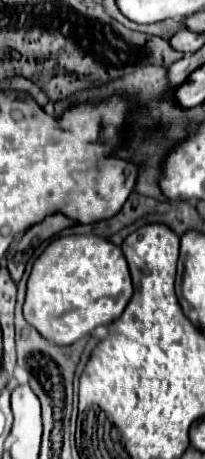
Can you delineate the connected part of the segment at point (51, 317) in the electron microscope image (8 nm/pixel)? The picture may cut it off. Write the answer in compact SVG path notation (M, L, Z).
M93 234L61 236L55 238L33 264L27 280L23 316L43 338L67 346L87 336L95 326L117 320L131 294L131 276L119 246Z

